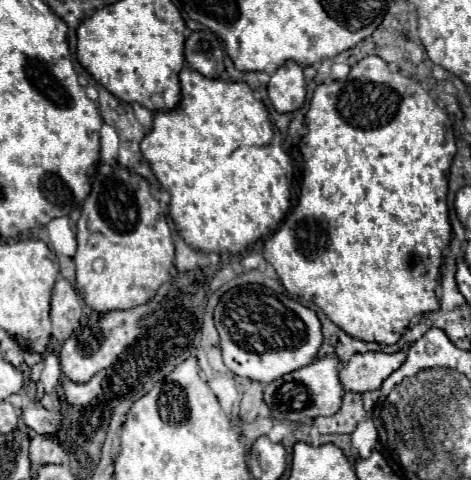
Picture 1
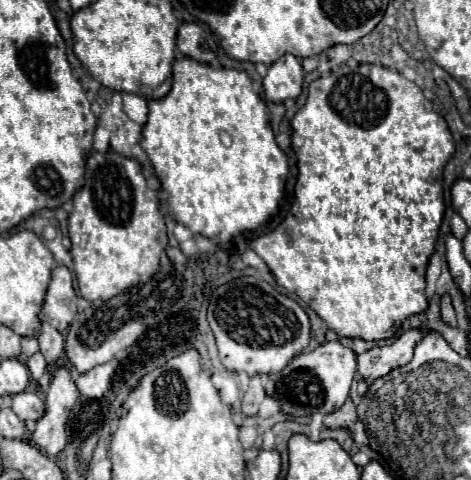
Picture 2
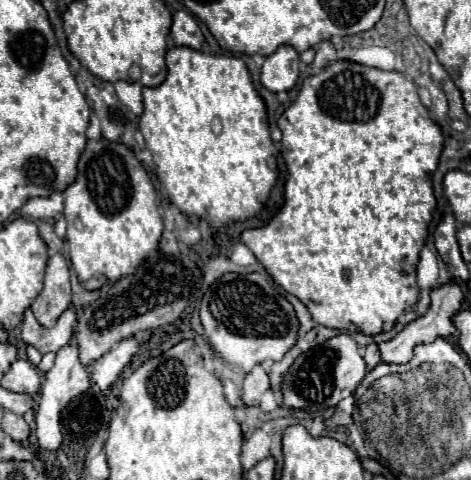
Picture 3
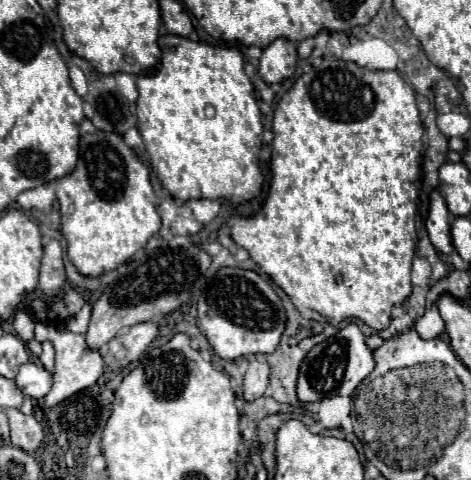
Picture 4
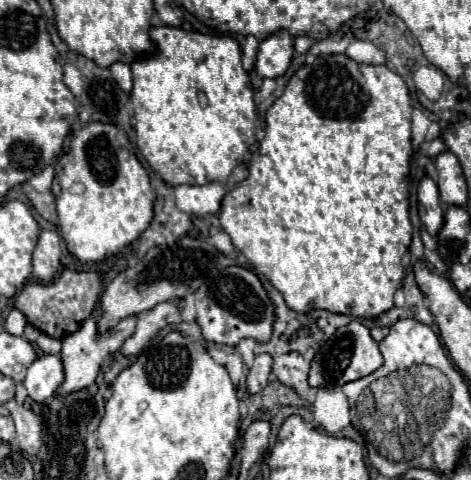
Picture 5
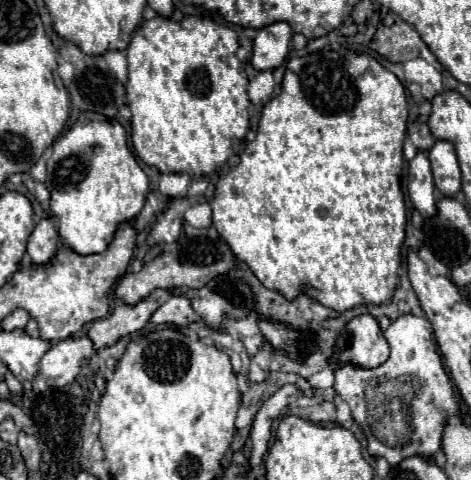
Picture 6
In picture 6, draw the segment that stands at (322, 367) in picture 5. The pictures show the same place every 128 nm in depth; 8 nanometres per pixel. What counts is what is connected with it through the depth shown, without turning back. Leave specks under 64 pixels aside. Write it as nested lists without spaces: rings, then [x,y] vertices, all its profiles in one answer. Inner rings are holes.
[[[370,314],[358,316],[352,322],[348,322],[344,332],[344,346],[332,348],[332,356],[328,362],[332,366],[336,364],[356,364],[356,368],[376,368],[386,362],[390,348],[388,342],[376,322]]]

